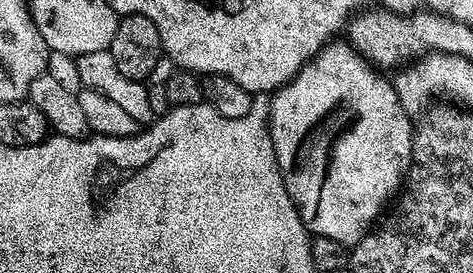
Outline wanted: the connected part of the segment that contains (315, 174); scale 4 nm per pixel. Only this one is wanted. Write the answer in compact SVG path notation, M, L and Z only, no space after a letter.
M333 40L323 46L312 61L271 95L268 131L272 137L273 155L282 172L282 182L286 184L286 192L290 192L290 200L294 200L294 208L298 208L298 216L302 216L309 235L334 240L342 248L351 248L367 236L389 203L397 197L412 164L414 122L402 108L395 85L389 79L387 82L380 75L383 73L364 59L355 46L340 41Z

